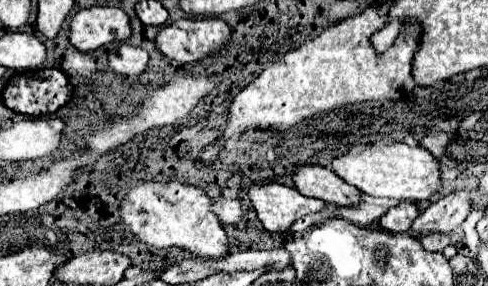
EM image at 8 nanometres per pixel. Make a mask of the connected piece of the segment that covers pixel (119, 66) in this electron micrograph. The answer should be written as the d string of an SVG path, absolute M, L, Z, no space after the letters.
M123 43L117 51L109 51L109 67L121 75L137 77L147 71L147 63L149 63L149 53L141 47Z

